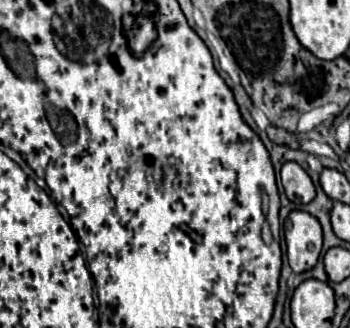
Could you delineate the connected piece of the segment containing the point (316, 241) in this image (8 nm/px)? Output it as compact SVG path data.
M294 210L288 214L284 222L284 238L286 238L286 254L290 268L300 274L318 262L322 250L322 226L320 222L302 210Z

